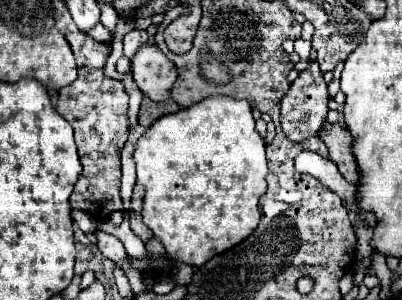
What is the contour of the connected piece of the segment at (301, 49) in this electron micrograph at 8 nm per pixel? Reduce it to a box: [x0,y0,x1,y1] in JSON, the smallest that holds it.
[294,38,312,72]

